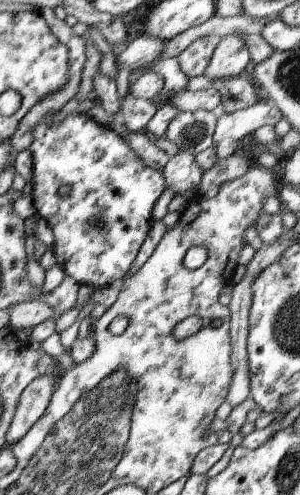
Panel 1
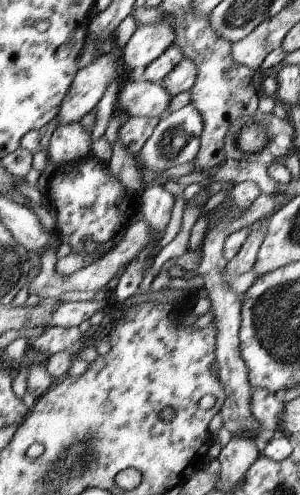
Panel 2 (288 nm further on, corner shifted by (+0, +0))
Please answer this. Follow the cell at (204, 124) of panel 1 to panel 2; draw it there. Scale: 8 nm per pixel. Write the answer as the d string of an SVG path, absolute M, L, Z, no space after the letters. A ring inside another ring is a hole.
M191 102L187 106L183 106L181 110L177 112L171 112L171 114L165 114L153 134L147 138L147 142L141 146L139 154L137 154L137 166L139 168L149 168L153 172L165 172L169 168L175 168L175 166L181 166L181 164L187 164L187 162L193 162L195 160L195 154L199 152L199 146L201 146L201 132L203 132L203 122L201 122L201 116L199 112L191 106Z

